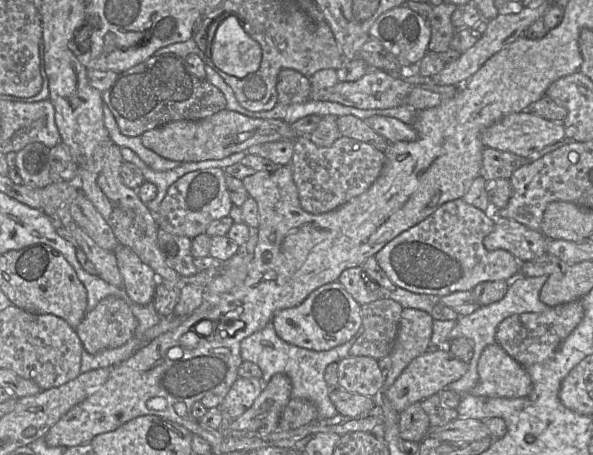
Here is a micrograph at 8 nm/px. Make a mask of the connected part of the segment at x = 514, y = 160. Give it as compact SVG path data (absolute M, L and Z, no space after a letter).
M485 147L482 153L480 176L488 183L497 179L509 179L527 159L507 151Z

